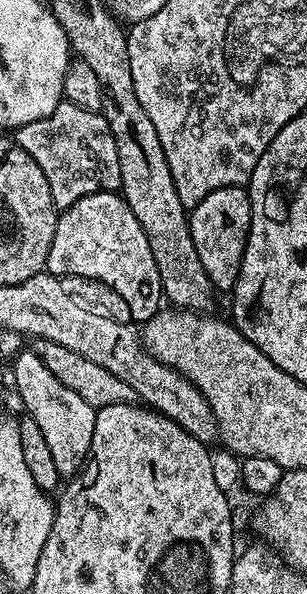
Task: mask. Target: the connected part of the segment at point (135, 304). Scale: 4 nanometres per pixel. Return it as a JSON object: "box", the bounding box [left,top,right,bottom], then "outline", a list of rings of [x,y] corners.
{"box":[48,190,162,321],"outline":[[[99,190],[78,200],[73,207],[67,208],[57,218],[54,229],[54,241],[50,245],[48,254],[49,275],[65,277],[64,275],[77,275],[80,279],[93,279],[96,283],[105,283],[126,306],[132,310],[132,315],[139,321],[147,321],[156,316],[161,310],[162,284],[160,270],[154,261],[154,253],[150,249],[150,241],[139,224],[138,218],[124,200],[123,194],[116,191]]]}

